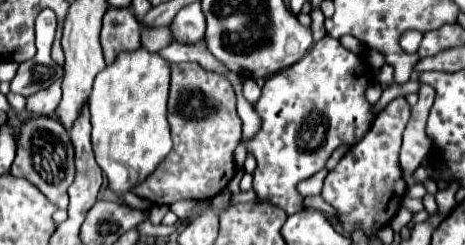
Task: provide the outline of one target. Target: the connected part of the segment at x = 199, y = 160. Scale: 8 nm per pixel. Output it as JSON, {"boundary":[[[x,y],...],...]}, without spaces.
{"boundary":[[[197,62],[171,64],[167,120],[171,126],[173,150],[155,168],[155,172],[131,192],[151,204],[167,206],[183,198],[209,200],[217,196],[233,178],[233,152],[243,138],[243,122],[235,110],[235,94],[231,84],[221,74],[205,70]]]}

